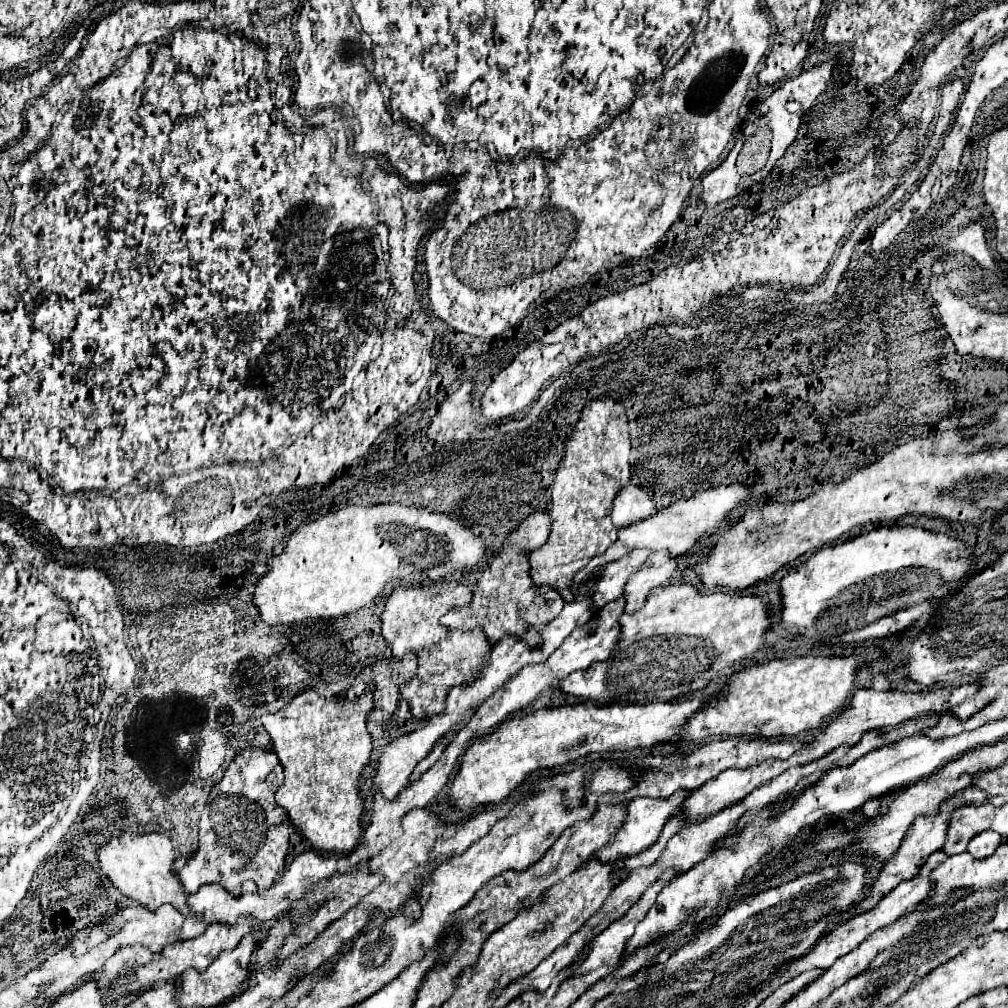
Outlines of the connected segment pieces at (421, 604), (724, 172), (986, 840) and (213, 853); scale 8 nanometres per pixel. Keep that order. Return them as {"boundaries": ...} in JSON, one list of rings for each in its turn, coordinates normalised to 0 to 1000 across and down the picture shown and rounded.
{"boundaries":[[[[431,577],[435,581],[399,581],[393,583],[379,607],[379,631],[387,639],[387,629],[405,629],[403,645],[413,647],[415,667],[413,675],[397,681],[397,690],[405,696],[413,714],[427,714],[442,702],[442,673],[452,673],[450,681],[458,681],[480,655],[486,653],[486,639],[476,625],[448,627],[437,621],[437,613],[452,601],[460,601],[468,594],[462,579],[454,577]]],[[[729,145],[724,150],[722,157],[708,169],[704,169],[698,177],[696,177],[696,192],[694,198],[698,200],[700,206],[710,206],[712,202],[724,198],[726,194],[732,194],[736,188],[740,188],[750,181],[756,181],[758,171],[762,169],[762,163],[756,167],[756,171],[752,171],[750,175],[742,177],[742,175],[734,175],[730,171],[730,159],[734,149],[730,149]]],[[[978,823],[978,825],[968,827],[964,831],[964,835],[960,837],[960,845],[968,851],[978,851],[978,849],[986,847],[986,843],[992,839],[992,835],[994,835],[992,827],[986,827],[986,825]]],[[[244,742],[232,752],[232,756],[226,760],[220,774],[214,780],[216,786],[222,786],[222,788],[208,788],[206,798],[200,804],[198,839],[194,847],[179,863],[179,873],[187,887],[194,887],[194,883],[202,877],[214,877],[234,889],[238,887],[240,875],[244,873],[252,873],[258,883],[266,883],[276,873],[278,863],[282,863],[284,859],[284,849],[288,841],[288,825],[290,825],[290,817],[284,804],[276,800],[272,794],[272,786],[280,778],[280,774],[282,774],[280,760],[270,742]]]]}

